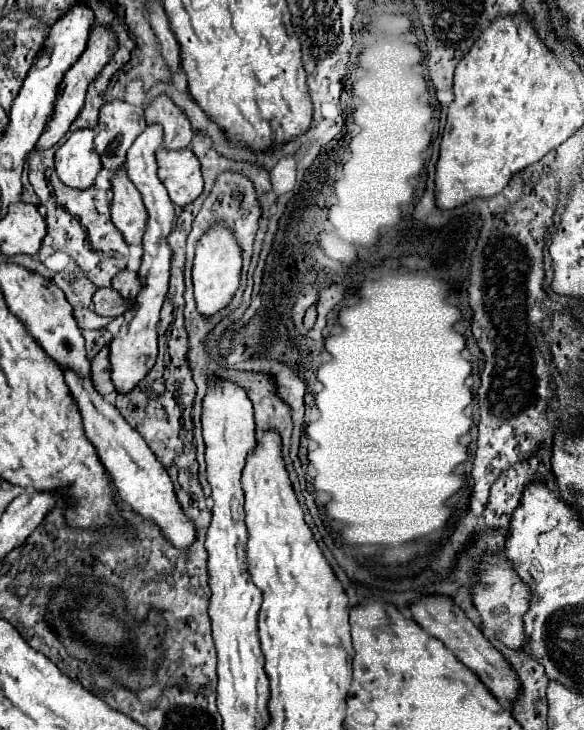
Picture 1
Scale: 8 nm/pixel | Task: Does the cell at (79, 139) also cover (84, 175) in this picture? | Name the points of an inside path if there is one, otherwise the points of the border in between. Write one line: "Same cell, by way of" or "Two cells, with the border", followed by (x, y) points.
Same cell, by way of (82, 157)

